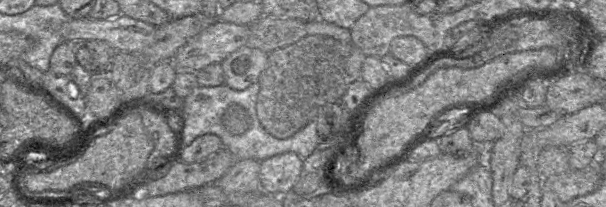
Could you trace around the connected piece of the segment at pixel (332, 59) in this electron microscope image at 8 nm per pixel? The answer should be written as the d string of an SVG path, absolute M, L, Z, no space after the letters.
M306 35L296 43L269 53L261 73L256 112L263 128L278 139L287 139L315 120L320 108L342 98L349 85L361 79L366 55L353 43L322 35Z

